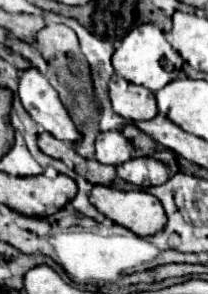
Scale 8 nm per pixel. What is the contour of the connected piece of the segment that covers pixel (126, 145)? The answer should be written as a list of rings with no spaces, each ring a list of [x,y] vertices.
[[[106,131],[96,137],[96,159],[106,165],[122,165],[132,159],[132,143],[120,131]]]

